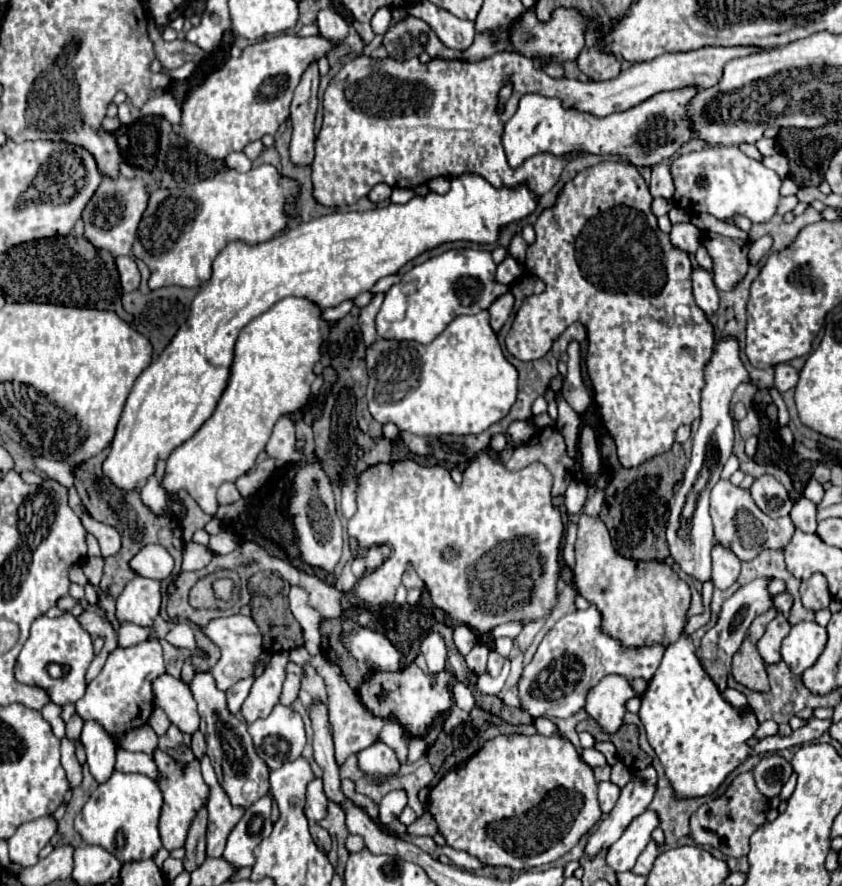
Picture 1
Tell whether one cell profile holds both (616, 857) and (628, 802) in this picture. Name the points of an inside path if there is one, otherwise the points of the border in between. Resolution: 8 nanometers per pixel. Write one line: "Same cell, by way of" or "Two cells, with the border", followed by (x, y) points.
Two cells, with the border (607, 851), (623, 835), (627, 826), (639, 814), (648, 809)

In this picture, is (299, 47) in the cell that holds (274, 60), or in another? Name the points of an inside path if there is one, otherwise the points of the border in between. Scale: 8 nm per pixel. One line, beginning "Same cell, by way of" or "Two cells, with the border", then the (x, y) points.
Same cell, by way of (287, 58)

